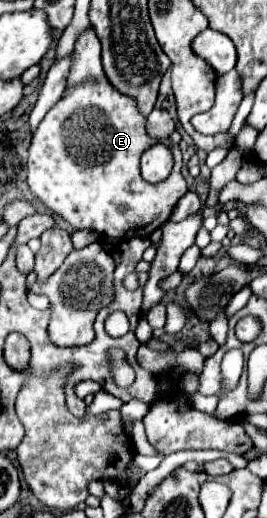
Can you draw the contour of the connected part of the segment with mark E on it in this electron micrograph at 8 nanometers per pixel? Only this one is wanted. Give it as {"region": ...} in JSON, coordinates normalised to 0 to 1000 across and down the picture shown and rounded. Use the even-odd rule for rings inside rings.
{"region":[[[345,54],[300,66],[277,89],[277,127],[255,143],[255,162],[240,185],[180,212],[165,232],[142,239],[112,274],[105,305],[105,363],[120,378],[165,394],[202,417],[225,417],[277,444],[352,444],[412,459],[554,459],[584,440],[599,440],[644,413],[659,390],[704,371],[697,347],[682,344],[682,290],[637,266],[569,266],[547,251],[547,224],[517,212],[502,189],[442,178],[397,151],[375,116],[375,81]],[[584,274],[629,278],[652,297],[644,336],[592,355],[539,351],[524,340],[524,301],[547,286]]]}

